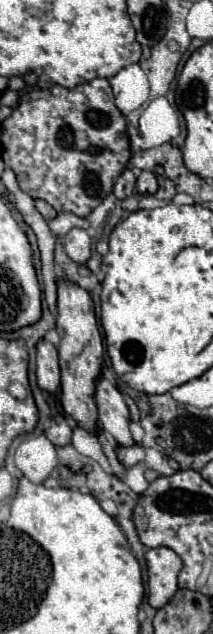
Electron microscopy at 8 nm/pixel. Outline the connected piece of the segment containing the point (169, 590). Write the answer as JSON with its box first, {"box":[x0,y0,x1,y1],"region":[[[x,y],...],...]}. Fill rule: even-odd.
{"box":[146,546,182,608],"region":[[[166,546],[150,548],[146,552],[148,566],[148,602],[154,608],[162,608],[178,590],[178,572],[182,570],[182,560],[178,554]]]}

